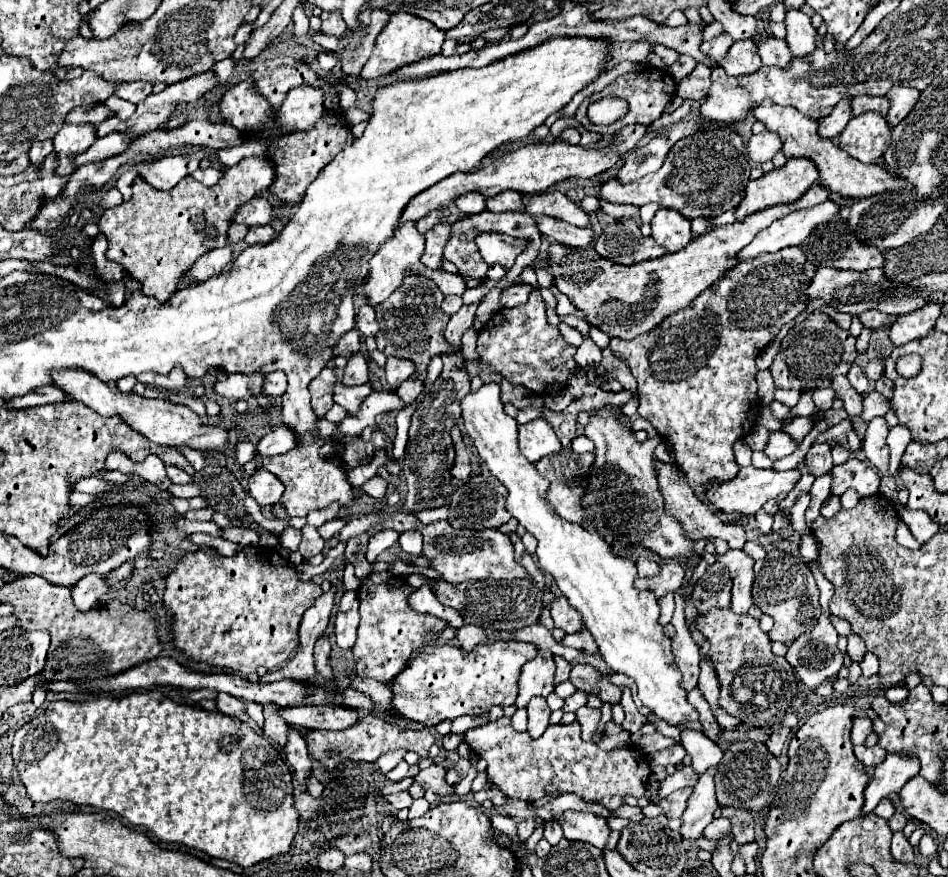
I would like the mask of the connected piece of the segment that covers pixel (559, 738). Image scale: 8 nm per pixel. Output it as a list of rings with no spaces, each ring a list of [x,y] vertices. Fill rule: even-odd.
[[[503,716],[495,722],[467,730],[465,742],[477,756],[489,762],[489,782],[497,784],[497,788],[507,798],[519,798],[525,802],[539,800],[553,792],[575,792],[583,800],[597,802],[609,810],[615,810],[623,804],[625,796],[645,796],[643,782],[651,774],[649,760],[643,752],[633,746],[623,746],[607,752],[593,742],[583,742],[581,726],[577,722],[569,726],[549,726],[541,738],[533,740],[527,732],[515,732],[511,720]]]

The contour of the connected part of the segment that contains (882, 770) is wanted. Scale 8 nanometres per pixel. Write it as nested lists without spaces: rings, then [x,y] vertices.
[[[887,754],[887,758],[875,768],[875,778],[865,790],[863,814],[875,810],[875,806],[889,794],[897,794],[901,786],[915,774],[919,774],[919,758],[915,754]]]

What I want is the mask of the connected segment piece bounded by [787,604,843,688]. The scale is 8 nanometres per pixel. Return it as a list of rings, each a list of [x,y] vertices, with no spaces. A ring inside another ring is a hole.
[[[823,604],[823,616],[819,618],[815,630],[801,634],[801,636],[789,646],[789,652],[787,652],[789,664],[795,668],[795,672],[799,674],[799,678],[801,678],[801,682],[803,682],[805,686],[815,688],[815,686],[827,682],[829,678],[835,678],[835,676],[837,676],[837,672],[839,672],[841,666],[843,666],[843,656],[841,656],[841,652],[837,650],[837,640],[839,640],[839,634],[837,634],[837,630],[835,630],[833,622],[831,622],[831,612],[829,612],[829,608]]]

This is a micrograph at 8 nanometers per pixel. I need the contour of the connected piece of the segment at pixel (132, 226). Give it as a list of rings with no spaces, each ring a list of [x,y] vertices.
[[[249,156],[227,168],[221,182],[203,186],[191,176],[173,190],[155,190],[143,178],[133,182],[133,198],[117,208],[109,208],[99,218],[99,228],[107,236],[107,260],[117,262],[141,284],[145,296],[166,302],[177,291],[181,276],[199,256],[227,244],[227,228],[235,210],[273,184],[273,166],[267,158]]]

